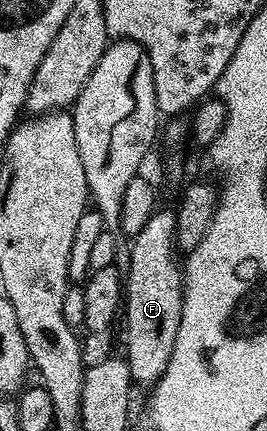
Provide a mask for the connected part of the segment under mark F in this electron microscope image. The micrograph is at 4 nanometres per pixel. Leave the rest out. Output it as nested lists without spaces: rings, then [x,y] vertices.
[[[156,209],[149,224],[129,242],[131,255],[125,275],[125,301],[121,307],[125,316],[127,313],[125,357],[132,379],[136,383],[144,382],[147,388],[154,387],[165,372],[177,340],[177,328],[181,328],[184,267],[175,245],[175,213],[174,209]]]

